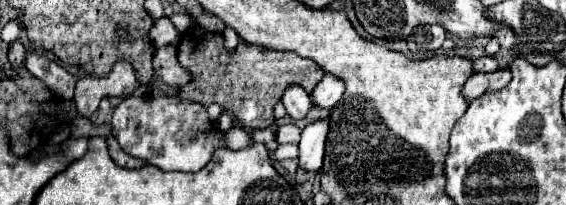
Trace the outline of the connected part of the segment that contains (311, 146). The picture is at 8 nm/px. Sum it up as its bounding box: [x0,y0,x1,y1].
[300,120,330,172]

